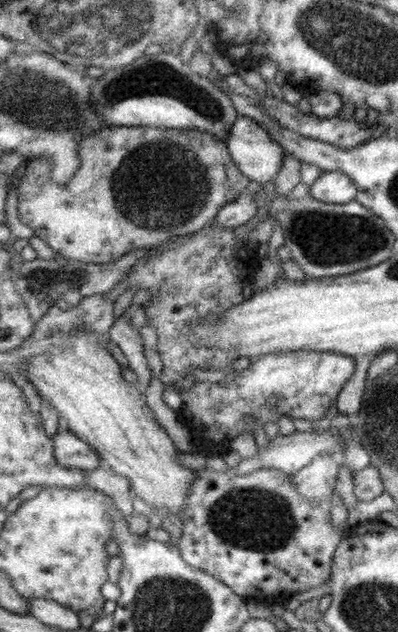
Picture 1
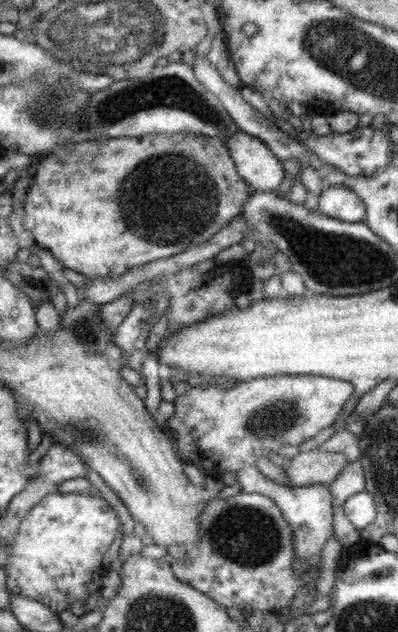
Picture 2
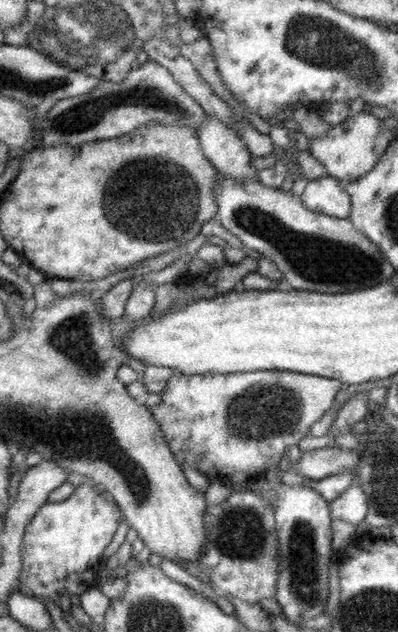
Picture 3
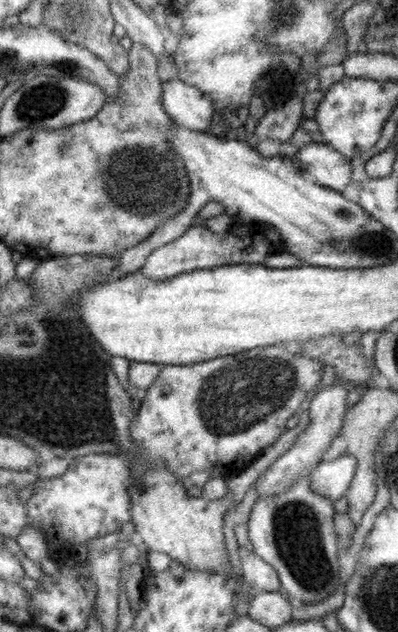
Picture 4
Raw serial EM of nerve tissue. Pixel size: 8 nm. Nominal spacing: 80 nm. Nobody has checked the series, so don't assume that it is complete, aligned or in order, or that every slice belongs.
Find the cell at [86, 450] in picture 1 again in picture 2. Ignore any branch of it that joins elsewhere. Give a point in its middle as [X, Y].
[60, 465]

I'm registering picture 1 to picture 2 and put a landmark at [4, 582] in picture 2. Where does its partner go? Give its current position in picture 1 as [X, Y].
[12, 575]

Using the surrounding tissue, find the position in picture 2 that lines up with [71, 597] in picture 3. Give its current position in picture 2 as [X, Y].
[70, 593]

